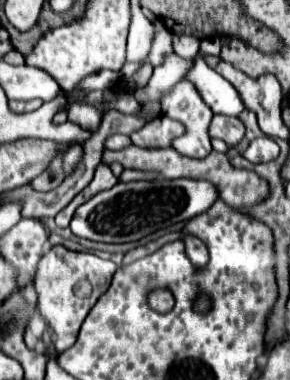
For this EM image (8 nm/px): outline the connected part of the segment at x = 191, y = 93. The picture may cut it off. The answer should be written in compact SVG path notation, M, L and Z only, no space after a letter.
M188 79L178 81L170 91L162 95L162 113L178 119L186 127L186 135L172 141L172 145L180 145L180 149L190 149L190 157L206 157L210 147L208 125L212 119L212 109L204 103L194 83Z

